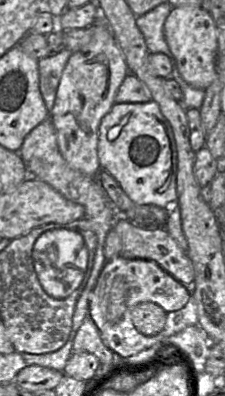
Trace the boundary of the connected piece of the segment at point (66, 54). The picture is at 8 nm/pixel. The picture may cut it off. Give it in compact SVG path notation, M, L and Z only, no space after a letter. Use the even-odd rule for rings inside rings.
M63 50L38 60L39 89L50 118L63 70L73 52Z

